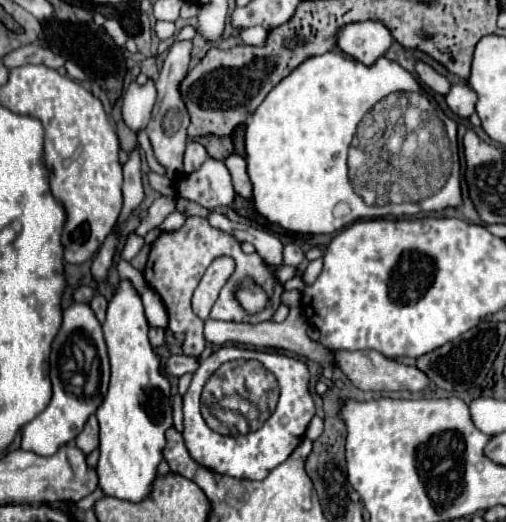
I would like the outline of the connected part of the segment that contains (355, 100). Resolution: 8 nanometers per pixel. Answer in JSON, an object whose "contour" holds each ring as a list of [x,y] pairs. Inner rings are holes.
{"contour":[[[344,52],[314,56],[272,88],[266,100],[244,124],[246,172],[252,182],[256,212],[290,232],[334,234],[356,220],[382,218],[388,214],[418,214],[458,206],[462,198],[457,124],[442,110],[438,115],[450,141],[452,174],[436,194],[416,204],[368,206],[352,190],[346,162],[354,132],[366,112],[392,92],[420,92],[420,86],[408,70],[388,58],[380,58],[372,68],[368,68]]]}

